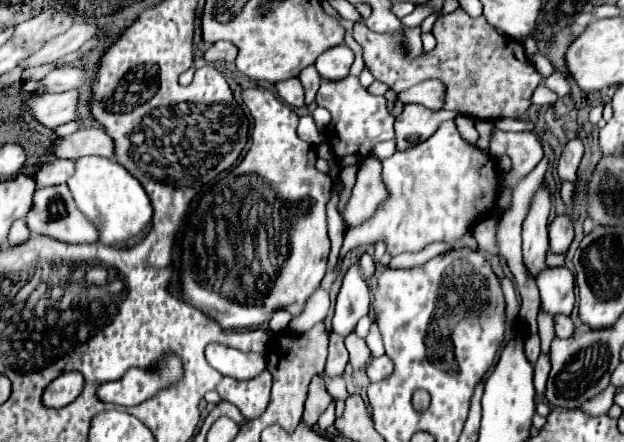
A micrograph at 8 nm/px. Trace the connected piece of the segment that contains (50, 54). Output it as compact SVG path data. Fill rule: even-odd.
M74 24L68 32L48 40L32 56L20 60L18 66L20 68L32 68L32 66L42 66L42 64L56 62L58 58L64 58L66 54L76 52L84 42L88 42L92 38L92 34L96 34L96 26L94 24Z

